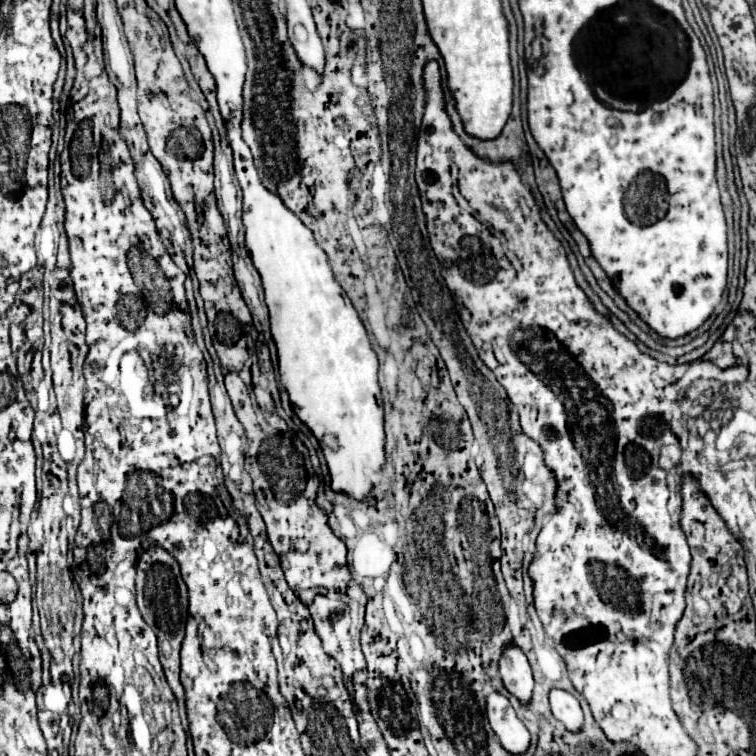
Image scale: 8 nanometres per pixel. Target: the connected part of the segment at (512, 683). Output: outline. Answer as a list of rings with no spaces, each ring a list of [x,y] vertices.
[[[508,646],[500,658],[500,678],[504,688],[516,696],[522,704],[528,704],[532,698],[532,668],[518,646]]]

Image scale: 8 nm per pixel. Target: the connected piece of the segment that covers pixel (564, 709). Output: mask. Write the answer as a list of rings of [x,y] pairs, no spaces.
[[[550,690],[550,706],[552,706],[552,714],[558,722],[562,722],[566,726],[566,730],[570,732],[580,732],[582,724],[584,724],[584,714],[580,708],[580,702],[564,690]]]

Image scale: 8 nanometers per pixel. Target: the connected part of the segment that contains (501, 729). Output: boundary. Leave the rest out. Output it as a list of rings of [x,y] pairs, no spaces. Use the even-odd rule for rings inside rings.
[[[498,692],[488,694],[488,720],[498,736],[502,748],[510,754],[524,754],[530,748],[530,732],[516,716],[514,708],[510,706],[508,698],[500,696]]]

